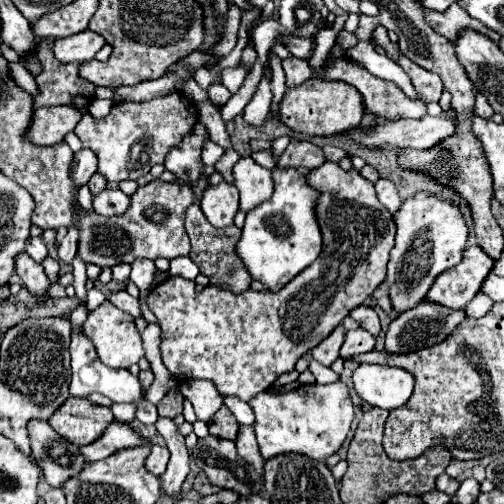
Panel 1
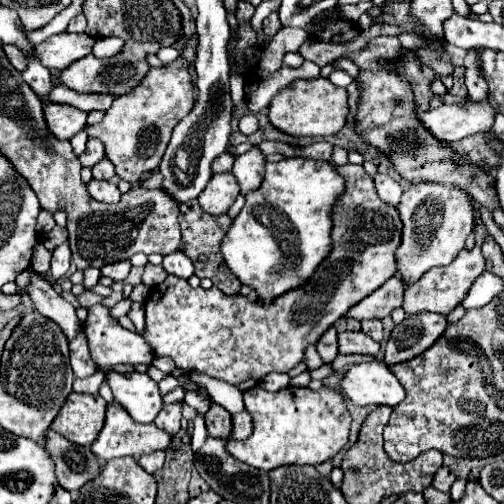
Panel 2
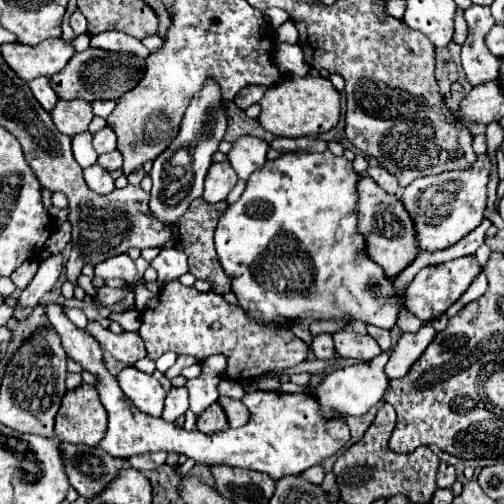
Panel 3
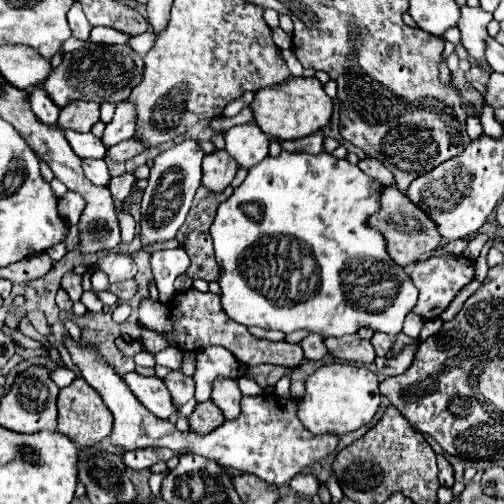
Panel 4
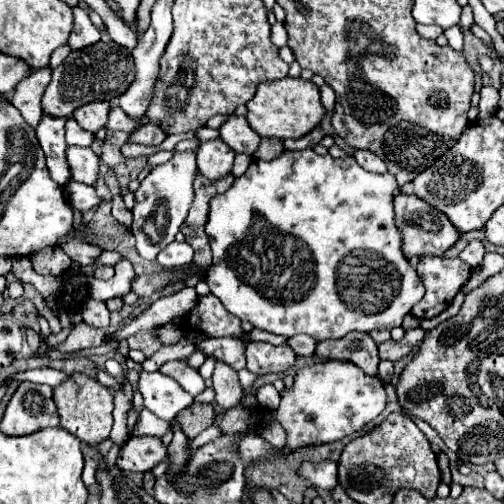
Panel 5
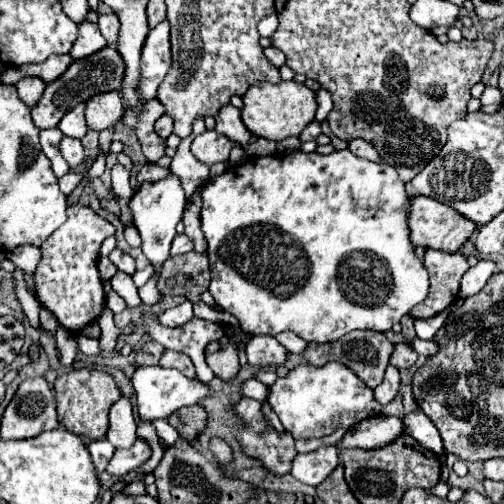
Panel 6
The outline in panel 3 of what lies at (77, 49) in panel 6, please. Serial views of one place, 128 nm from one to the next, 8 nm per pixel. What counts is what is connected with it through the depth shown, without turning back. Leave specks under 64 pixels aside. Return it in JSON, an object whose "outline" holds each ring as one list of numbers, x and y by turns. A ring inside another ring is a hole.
{"outline":[[76,10,76,12,72,14,72,18,70,18,70,26,72,26,72,30,74,30,76,36,86,32,86,18,84,18,84,14,82,14,80,10]]}

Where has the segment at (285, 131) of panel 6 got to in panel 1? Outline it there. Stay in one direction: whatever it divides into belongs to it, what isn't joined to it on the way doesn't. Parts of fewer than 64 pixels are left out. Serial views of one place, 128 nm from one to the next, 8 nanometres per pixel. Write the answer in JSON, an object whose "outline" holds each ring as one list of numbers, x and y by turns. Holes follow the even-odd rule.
{"outline":[[312,76,304,84,286,90,284,100,280,102,280,120,294,132,308,136,334,136,356,128,364,110,364,96,354,86,340,80,322,80]]}

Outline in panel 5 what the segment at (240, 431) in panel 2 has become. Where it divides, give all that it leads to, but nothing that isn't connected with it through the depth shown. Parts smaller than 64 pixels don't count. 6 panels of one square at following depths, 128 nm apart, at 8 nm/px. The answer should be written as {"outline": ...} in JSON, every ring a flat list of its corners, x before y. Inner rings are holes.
{"outline":[[216,364,212,382,214,382,214,392,216,392,216,404,222,410,230,410,240,404,244,394,242,394,240,382,238,382,236,370,228,368,226,364]]}

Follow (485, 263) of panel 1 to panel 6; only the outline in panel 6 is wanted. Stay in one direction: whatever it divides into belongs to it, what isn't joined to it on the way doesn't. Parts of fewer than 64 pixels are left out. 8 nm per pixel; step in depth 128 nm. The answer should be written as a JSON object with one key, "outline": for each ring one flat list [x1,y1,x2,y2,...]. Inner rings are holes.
{"outline":[[426,250,424,268,428,270,430,288,426,300,416,304,410,312,412,318,432,318,446,310,458,296,460,280,470,268,464,254,448,254]]}

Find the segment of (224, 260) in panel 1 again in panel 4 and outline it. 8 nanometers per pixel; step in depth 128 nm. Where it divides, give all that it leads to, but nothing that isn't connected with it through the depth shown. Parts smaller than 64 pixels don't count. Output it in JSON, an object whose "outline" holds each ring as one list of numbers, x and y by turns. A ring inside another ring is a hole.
{"outline":[[204,186,198,188,198,192,194,196,194,204,192,204,192,208,190,208,190,212,186,216,186,222,182,224,182,228,176,234,176,240,178,240,180,248,184,248,188,252,188,256,190,256,190,266,188,266,186,274,192,280,194,278,202,278,206,282,218,282,218,278,220,278,220,268,218,268,216,258,214,258,214,248,212,248,212,238,210,238,208,228,212,226,212,220,216,216,218,206,224,200,228,200,230,194,232,194,232,188,226,188,224,192,218,192,218,194,216,192,208,192]]}

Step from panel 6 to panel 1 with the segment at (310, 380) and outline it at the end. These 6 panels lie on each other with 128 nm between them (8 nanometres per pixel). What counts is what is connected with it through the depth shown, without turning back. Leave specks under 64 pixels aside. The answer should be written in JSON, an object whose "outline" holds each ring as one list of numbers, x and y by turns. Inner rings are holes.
{"outline":[[360,364,352,378,358,396,370,406,384,410,394,410,406,404,416,380,408,370,386,364]]}

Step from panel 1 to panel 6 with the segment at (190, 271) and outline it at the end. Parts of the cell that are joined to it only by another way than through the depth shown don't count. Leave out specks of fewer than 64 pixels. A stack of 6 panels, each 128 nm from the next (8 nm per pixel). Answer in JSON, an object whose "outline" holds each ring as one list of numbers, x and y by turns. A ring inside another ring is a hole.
{"outline":[[178,234,172,242,172,248,170,248,170,256,182,256,182,254,188,254,194,250,194,244,192,240,186,236,186,234]]}

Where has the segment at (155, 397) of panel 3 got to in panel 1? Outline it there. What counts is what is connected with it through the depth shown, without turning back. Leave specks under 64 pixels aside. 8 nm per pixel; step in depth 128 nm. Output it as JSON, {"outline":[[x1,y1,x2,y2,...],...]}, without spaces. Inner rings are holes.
{"outline":[[76,256,72,260,72,274,74,274,74,292,76,292,76,298,80,300,78,308,70,314,70,320,74,324,74,332,72,332,72,344,70,344,70,354,72,354,72,382,70,382,70,396,80,396,80,398,86,398,94,392,102,394,102,396,108,396,112,402,136,402,140,404,138,406,138,412,136,412,136,420,140,420,142,424,156,424,158,420,158,412,156,412,156,406,146,402,144,398,144,390,142,390,142,384,138,382,136,376,132,376,128,370,114,370,114,368,108,368,106,364,102,364,100,356,96,354,96,348,94,344,84,338,84,334,80,332,80,324,86,320,86,314,88,314,88,308,86,308,86,268,84,268,84,260,80,256]]}

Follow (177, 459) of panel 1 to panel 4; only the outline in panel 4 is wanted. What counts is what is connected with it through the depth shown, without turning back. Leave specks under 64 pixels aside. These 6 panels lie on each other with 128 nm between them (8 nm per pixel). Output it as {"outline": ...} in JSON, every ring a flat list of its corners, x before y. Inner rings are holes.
{"outline":[[170,372,166,378,164,378,168,390,170,390,170,396,172,396,172,402,176,408,184,406,192,396,194,396,194,384,192,384,192,378,184,378,182,372]]}

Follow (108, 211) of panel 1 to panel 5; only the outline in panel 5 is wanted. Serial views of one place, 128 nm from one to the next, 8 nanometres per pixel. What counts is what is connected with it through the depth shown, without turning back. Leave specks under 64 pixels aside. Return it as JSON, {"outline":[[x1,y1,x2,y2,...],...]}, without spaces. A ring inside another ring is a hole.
{"outline":[[66,148,66,158,70,164,72,180,84,182,88,186,94,186,100,174,100,158,94,154,92,148]]}

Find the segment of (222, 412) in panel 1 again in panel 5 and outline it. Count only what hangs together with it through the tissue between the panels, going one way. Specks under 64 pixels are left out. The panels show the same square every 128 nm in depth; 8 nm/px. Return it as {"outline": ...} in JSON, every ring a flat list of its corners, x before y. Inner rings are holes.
{"outline":[[192,404,176,420,178,420,182,432,186,432,188,438,194,438,208,426,216,424,216,412,210,404]]}

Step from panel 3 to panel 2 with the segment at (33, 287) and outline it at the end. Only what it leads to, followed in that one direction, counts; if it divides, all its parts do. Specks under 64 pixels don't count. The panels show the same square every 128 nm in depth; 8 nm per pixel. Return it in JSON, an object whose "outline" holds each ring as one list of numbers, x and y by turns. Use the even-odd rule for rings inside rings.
{"outline":[[68,242,60,244,52,254,54,254,54,256,52,256,52,268,50,268,50,274,46,276,48,282,54,282,54,280,62,278,62,276,68,272,68,268,70,268,70,258,72,258,70,244,68,244]]}

